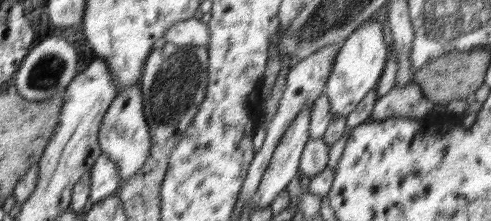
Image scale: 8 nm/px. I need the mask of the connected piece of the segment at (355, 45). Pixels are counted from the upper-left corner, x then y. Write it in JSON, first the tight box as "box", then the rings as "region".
{"box":[323,21,390,118],"region":[[[365,21],[343,41],[323,93],[329,98],[332,118],[337,116],[346,118],[367,93],[374,90],[380,82],[390,53],[383,39],[382,24],[377,21]]]}

